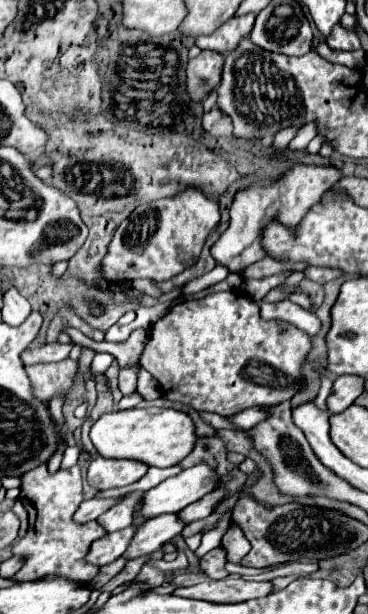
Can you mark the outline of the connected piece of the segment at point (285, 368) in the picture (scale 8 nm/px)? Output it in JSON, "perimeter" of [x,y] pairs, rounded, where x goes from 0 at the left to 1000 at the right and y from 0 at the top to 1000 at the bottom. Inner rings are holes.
{"perimeter":[[[587,476],[549,489],[495,492],[435,518],[408,537],[408,557],[380,590],[435,622],[446,648],[625,681],[679,661],[750,661],[793,651],[821,632],[821,596],[842,570],[832,541],[772,521],[712,521],[701,498],[668,479]]]}

